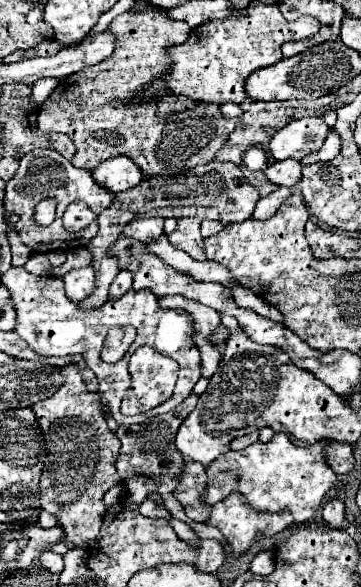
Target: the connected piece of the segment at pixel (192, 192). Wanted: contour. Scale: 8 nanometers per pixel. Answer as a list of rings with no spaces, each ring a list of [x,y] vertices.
[[[211,160],[207,164],[195,166],[185,176],[181,176],[181,174],[179,176],[169,176],[169,178],[147,176],[139,182],[139,186],[129,188],[121,194],[115,194],[111,206],[99,214],[99,232],[97,232],[97,236],[87,244],[89,252],[93,254],[91,264],[95,268],[97,280],[95,280],[93,294],[89,298],[85,298],[83,302],[79,302],[79,306],[83,310],[93,310],[93,308],[99,308],[99,306],[105,304],[109,284],[113,282],[115,274],[119,272],[117,258],[109,258],[105,254],[105,250],[121,236],[123,226],[129,224],[135,216],[139,216],[143,212],[149,212],[151,208],[165,208],[165,206],[213,206],[221,214],[219,220],[227,226],[227,224],[251,218],[251,212],[253,212],[257,200],[259,200],[257,188],[243,182],[241,168],[237,168],[233,162],[219,162],[219,160]]]

